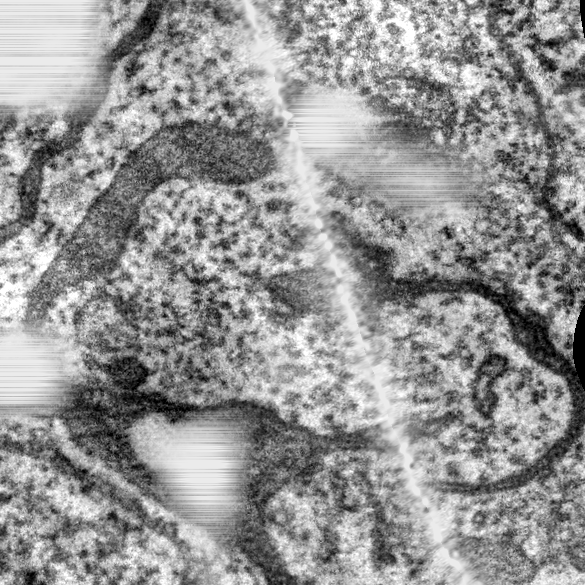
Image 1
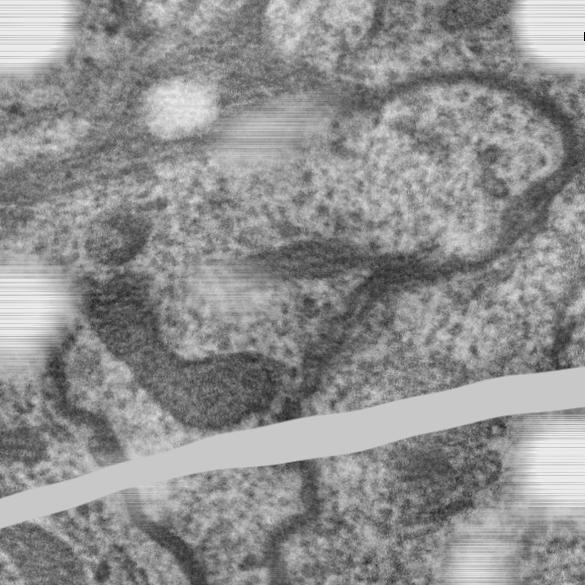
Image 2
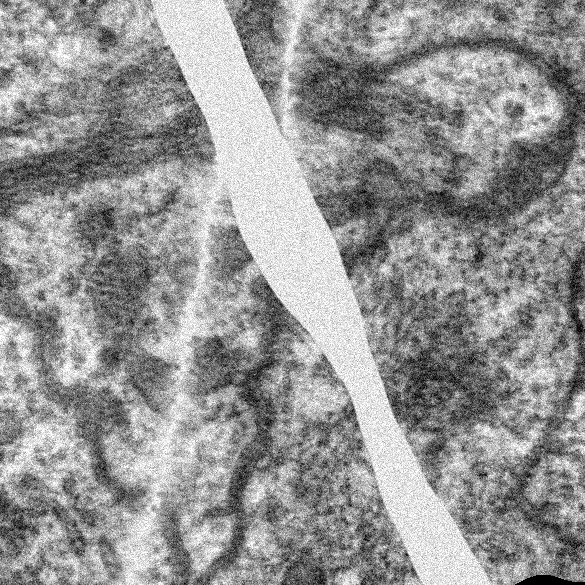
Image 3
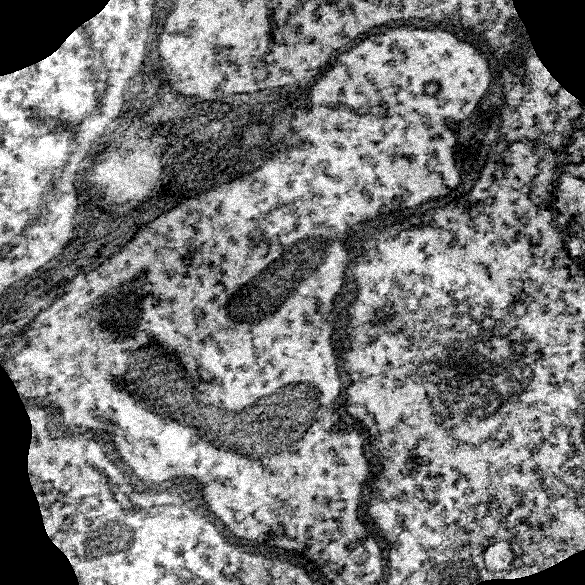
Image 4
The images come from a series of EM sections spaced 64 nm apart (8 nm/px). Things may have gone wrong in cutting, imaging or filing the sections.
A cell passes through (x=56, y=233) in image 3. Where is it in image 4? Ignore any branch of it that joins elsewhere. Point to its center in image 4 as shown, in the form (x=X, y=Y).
(x=237, y=283)

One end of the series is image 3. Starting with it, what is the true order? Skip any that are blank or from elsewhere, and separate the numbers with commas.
3, 4, 2, 1

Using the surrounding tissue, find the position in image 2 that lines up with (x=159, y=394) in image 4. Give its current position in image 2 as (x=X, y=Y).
(x=124, y=323)

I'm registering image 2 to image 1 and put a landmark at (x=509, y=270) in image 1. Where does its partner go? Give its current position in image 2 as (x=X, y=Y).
(x=513, y=281)

